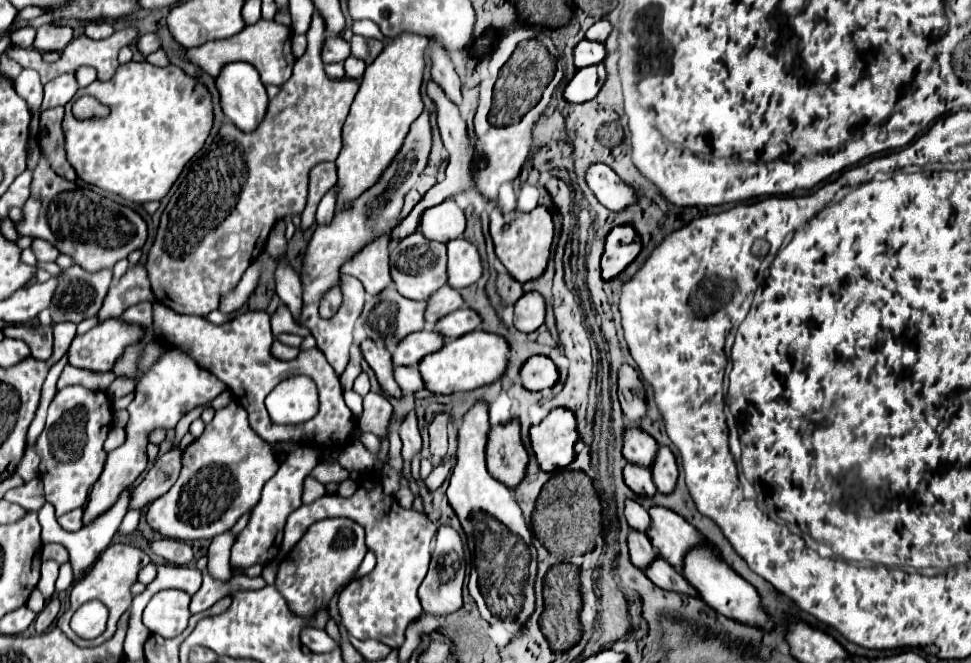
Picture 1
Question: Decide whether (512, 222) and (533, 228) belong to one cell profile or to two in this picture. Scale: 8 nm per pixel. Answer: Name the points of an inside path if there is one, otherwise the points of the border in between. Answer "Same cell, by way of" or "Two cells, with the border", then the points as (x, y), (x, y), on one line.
Same cell, by way of (523, 225)

